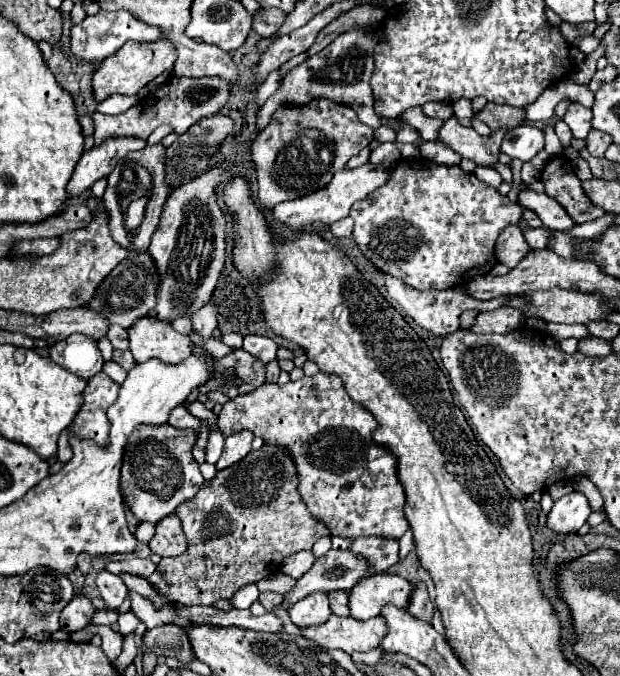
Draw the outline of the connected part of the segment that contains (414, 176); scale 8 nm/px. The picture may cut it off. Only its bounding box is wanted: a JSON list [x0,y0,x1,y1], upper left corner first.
[351,160,523,290]

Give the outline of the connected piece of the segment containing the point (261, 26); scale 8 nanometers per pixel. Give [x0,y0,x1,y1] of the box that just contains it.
[253,8,287,38]

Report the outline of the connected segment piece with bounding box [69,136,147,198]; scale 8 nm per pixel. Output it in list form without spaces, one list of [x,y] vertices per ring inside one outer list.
[[[121,136],[121,138],[107,138],[99,146],[93,146],[87,150],[81,160],[77,162],[77,168],[69,180],[69,196],[75,198],[83,190],[91,188],[93,182],[99,178],[105,178],[111,174],[115,164],[133,150],[145,148],[145,140],[137,140],[131,136]]]

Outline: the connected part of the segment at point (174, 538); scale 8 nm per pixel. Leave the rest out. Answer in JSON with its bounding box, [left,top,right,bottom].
[149,514,187,556]

